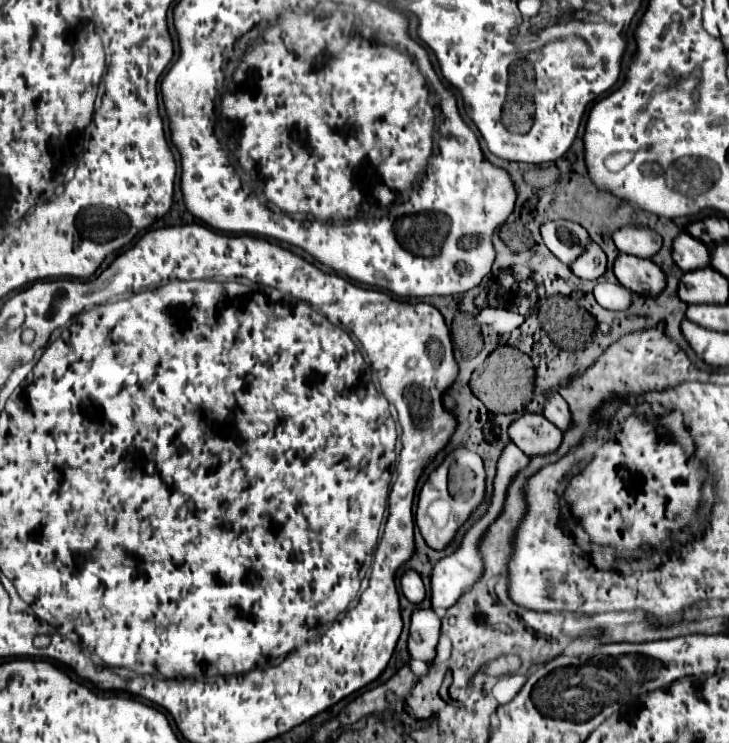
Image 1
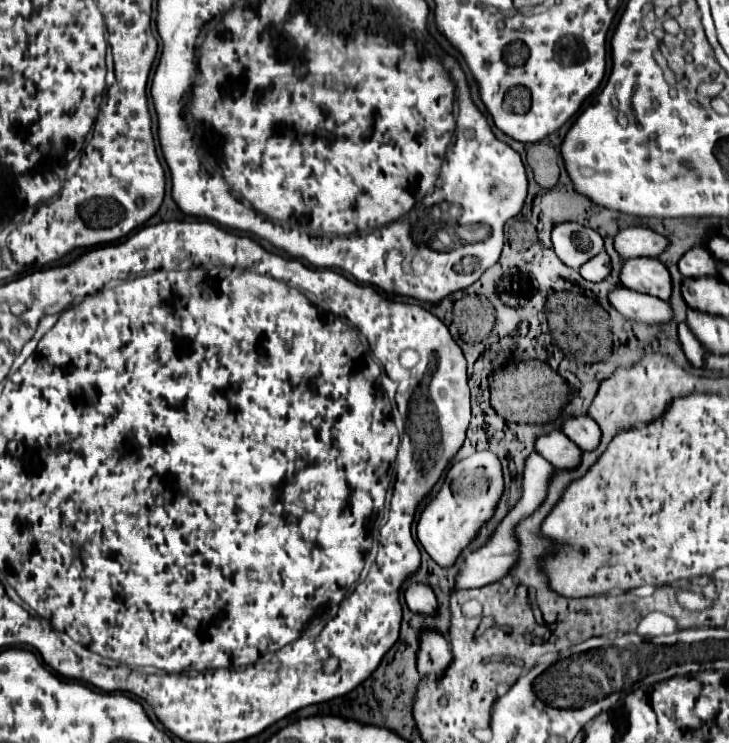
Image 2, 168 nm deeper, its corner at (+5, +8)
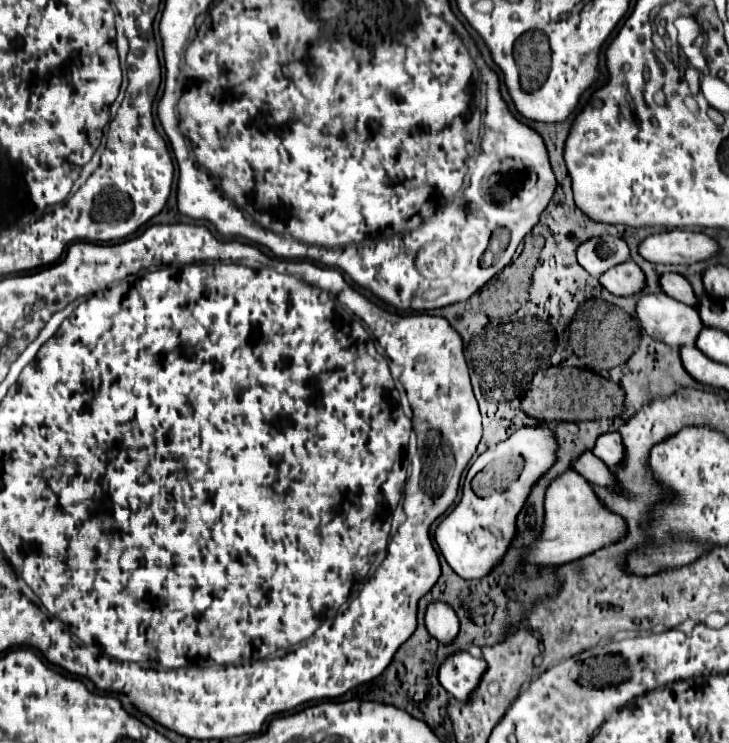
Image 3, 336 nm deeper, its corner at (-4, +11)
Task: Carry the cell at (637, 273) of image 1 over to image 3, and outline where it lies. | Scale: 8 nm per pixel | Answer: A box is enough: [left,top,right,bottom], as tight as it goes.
[660,274,698,308]

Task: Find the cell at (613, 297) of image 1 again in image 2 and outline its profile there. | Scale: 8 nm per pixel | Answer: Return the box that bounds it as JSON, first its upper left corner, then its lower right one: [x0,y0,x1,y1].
[609,287,671,325]

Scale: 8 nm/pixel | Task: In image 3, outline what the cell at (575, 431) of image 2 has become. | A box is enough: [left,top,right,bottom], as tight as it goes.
[592,432,624,468]

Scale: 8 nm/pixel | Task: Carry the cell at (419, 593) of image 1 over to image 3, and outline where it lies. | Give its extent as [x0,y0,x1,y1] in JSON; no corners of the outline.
[426,602,460,644]

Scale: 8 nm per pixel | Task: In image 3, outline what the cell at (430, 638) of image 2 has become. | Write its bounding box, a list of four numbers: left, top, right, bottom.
[440,652,486,702]

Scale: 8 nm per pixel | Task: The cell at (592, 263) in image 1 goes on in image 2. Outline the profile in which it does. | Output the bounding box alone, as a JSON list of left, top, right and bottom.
[579,251,611,283]

